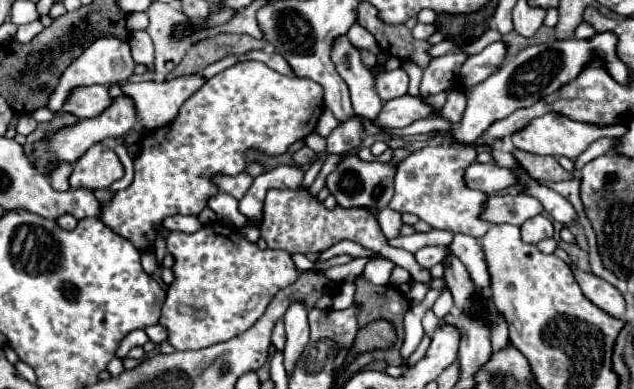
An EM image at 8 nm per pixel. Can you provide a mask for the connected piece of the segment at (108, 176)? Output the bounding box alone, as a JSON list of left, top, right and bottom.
[70,143,124,189]

